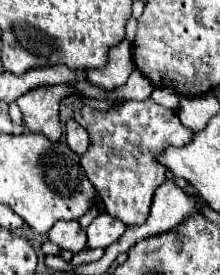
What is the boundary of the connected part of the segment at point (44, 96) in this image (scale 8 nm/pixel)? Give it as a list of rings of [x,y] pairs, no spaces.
[[[39,86],[23,94],[17,104],[23,112],[23,122],[31,132],[45,134],[51,142],[61,138],[61,124],[59,124],[59,102],[63,96],[76,93],[70,86]]]

